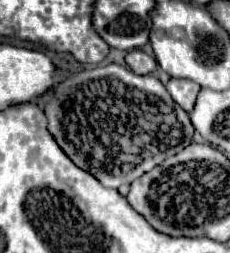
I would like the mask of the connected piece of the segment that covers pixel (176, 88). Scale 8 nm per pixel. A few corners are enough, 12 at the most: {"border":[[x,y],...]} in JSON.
{"border":[[171,78],[167,90],[171,98],[191,112],[201,90],[191,80]]}

